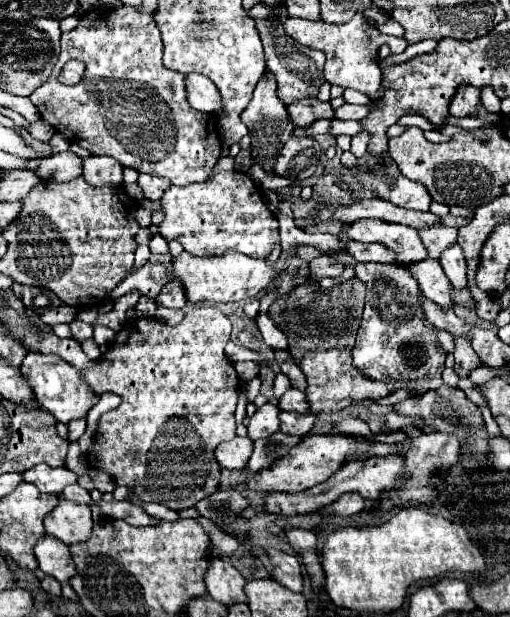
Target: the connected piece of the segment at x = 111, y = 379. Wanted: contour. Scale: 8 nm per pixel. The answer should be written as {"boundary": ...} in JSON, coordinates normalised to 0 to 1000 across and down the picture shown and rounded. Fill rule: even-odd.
{"boundary":[[[392,496],[376,499],[349,528],[322,528],[322,522],[314,522],[306,515],[263,515],[263,519],[251,519],[243,525],[243,532],[227,538],[227,548],[216,558],[216,564],[208,567],[208,574],[200,580],[184,583],[176,596],[157,600],[157,609],[184,632],[188,642],[200,642],[208,635],[220,635],[220,639],[231,639],[239,645],[239,652],[235,652],[231,661],[224,661],[224,665],[216,665],[216,668],[208,668],[208,671],[196,674],[192,694],[188,694],[188,703],[184,703],[184,729],[188,729],[188,736],[176,736],[173,739],[173,752],[184,755],[184,759],[192,759],[192,762],[204,762],[208,768],[216,768],[231,788],[259,791],[259,797],[267,804],[275,804],[282,814],[310,814],[310,817],[322,817],[322,820],[329,820],[337,827],[373,823],[388,810],[396,810],[408,801],[416,801],[427,791],[427,781],[431,781],[431,755],[427,755],[416,729],[431,716],[455,713],[463,707],[459,665],[463,665],[463,652],[467,652],[471,613],[467,613],[467,606],[459,600],[459,590],[447,587],[447,580],[439,577],[439,561],[443,561],[443,554],[451,548],[451,535],[455,535],[455,525],[451,525],[447,512],[439,512],[427,499],[392,499]],[[255,726],[271,729],[271,742],[259,742],[255,739]]]}

